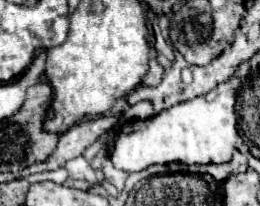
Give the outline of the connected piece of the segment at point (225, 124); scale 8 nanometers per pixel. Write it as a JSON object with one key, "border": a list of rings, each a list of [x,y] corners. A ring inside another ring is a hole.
{"border":[[[230,78],[228,82],[216,86],[206,96],[192,98],[188,102],[176,104],[160,114],[146,120],[126,120],[114,140],[114,150],[110,160],[114,168],[124,172],[140,172],[152,164],[224,164],[230,162],[236,150],[236,90],[240,88],[240,78]]]}

